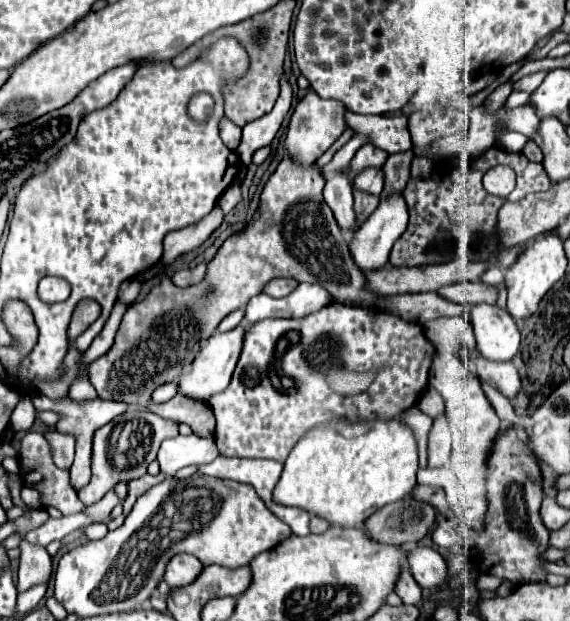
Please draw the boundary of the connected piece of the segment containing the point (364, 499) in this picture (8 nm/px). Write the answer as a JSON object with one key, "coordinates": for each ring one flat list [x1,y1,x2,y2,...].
{"coordinates":[[340,419,312,429,304,439,300,439,284,463,284,471,276,483,272,501,286,507,300,507,310,515,326,519,330,525,352,527,352,523,366,521,380,507,406,497,416,487,416,471,416,439,412,431,398,419,376,419,362,423,346,423]]}

